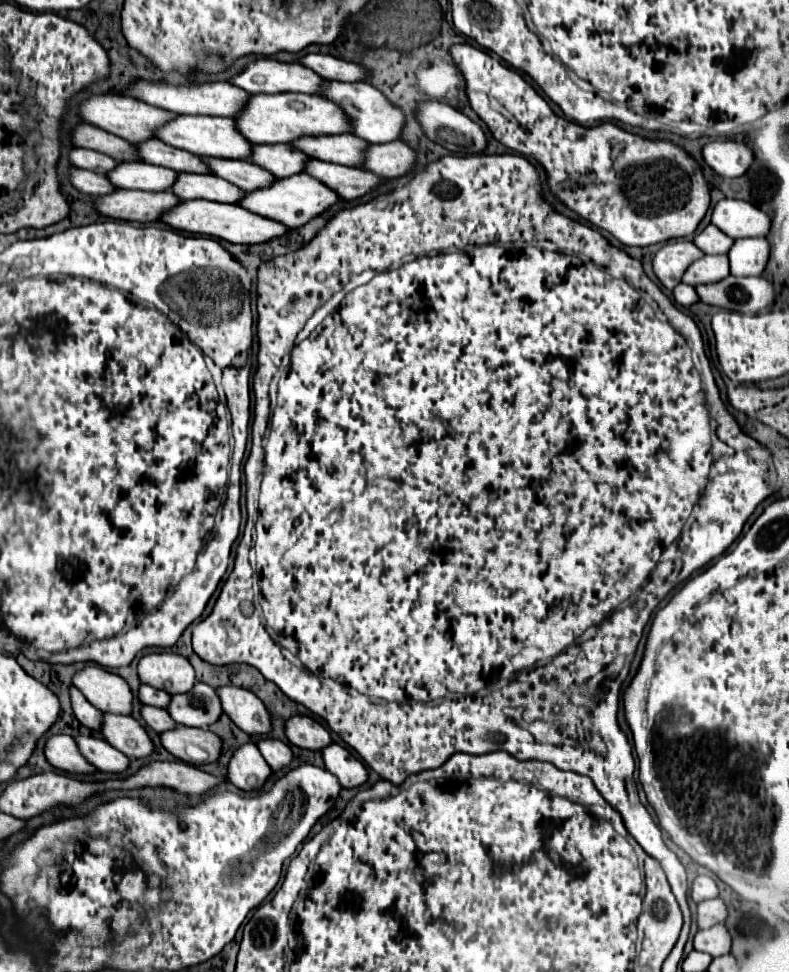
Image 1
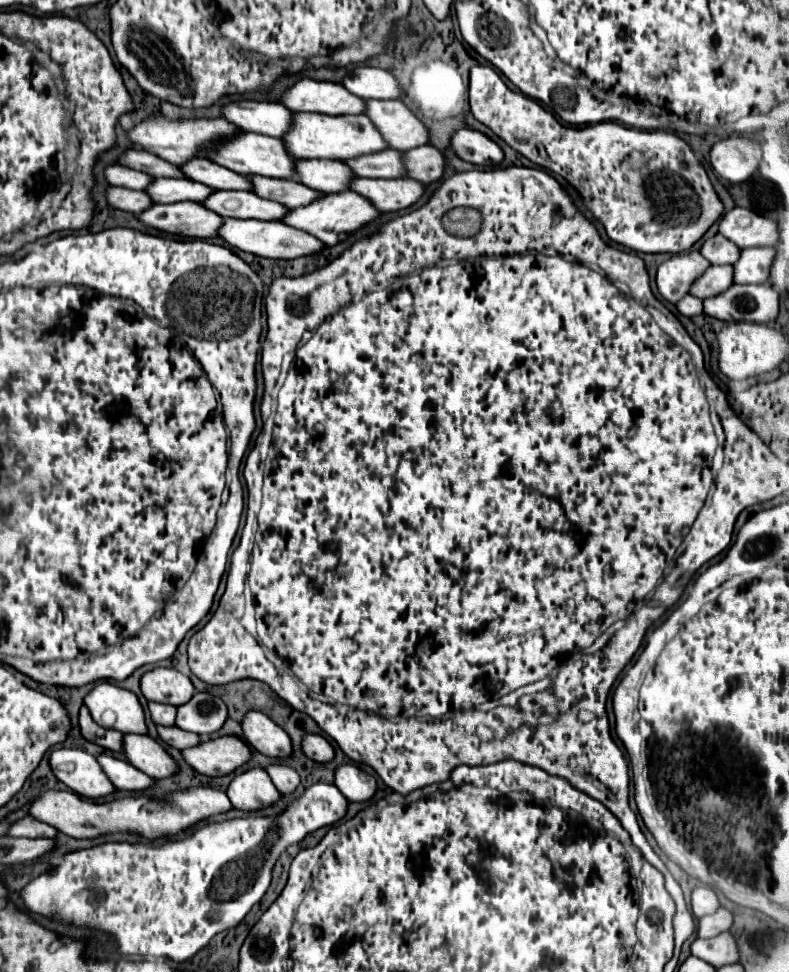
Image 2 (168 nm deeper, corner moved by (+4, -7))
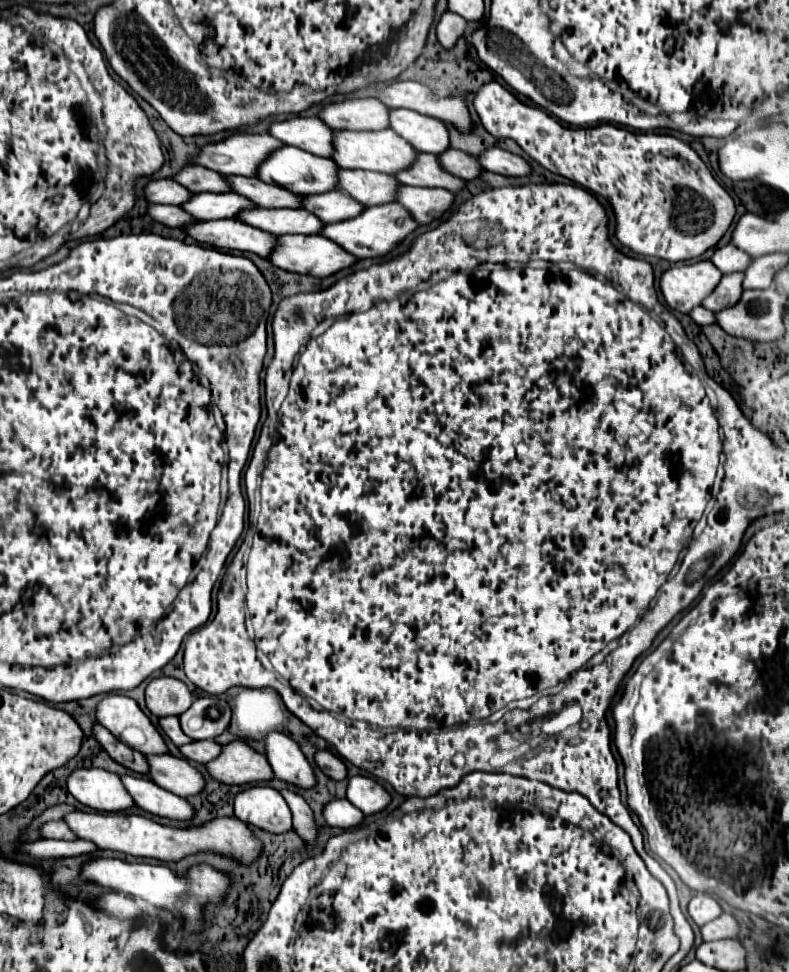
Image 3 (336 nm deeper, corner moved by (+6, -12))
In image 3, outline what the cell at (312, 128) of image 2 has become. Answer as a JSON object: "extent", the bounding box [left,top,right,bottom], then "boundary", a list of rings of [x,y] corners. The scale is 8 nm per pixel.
{"extent":[332,130,418,172],"boundary":[[[334,130],[332,140],[332,160],[338,168],[362,168],[362,170],[374,170],[374,172],[398,172],[398,168],[406,168],[418,152],[410,148],[400,136],[394,134],[394,130],[372,130],[372,132],[354,132],[354,130]]]}

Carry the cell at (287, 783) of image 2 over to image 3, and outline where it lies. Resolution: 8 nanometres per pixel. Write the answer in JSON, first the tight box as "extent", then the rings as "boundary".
{"extent":[280,790,316,842],"boundary":[[[280,790],[280,794],[284,796],[292,816],[294,816],[294,830],[306,840],[306,842],[314,842],[316,840],[316,828],[314,828],[314,816],[310,806],[306,804],[306,800],[292,792],[292,790]]]}

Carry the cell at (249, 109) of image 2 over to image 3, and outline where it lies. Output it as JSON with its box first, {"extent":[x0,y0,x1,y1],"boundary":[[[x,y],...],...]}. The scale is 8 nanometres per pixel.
{"extent":[268,116,332,156],"boundary":[[[292,116],[288,120],[272,122],[268,126],[270,136],[278,138],[288,146],[296,146],[318,156],[330,152],[330,132],[332,130],[326,128],[322,120],[304,118],[304,116]]]}

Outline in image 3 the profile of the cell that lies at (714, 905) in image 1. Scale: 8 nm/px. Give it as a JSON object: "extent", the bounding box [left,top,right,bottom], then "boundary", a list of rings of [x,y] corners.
{"extent":[702,914,738,940],"boundary":[[[720,914],[716,920],[702,926],[702,938],[708,940],[722,940],[722,938],[736,938],[738,924],[730,914]]]}

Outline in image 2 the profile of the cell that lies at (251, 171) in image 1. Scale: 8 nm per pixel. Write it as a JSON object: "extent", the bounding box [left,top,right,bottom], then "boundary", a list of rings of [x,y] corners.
{"extent":[250,175,324,207],"boundary":[[[250,175],[256,195],[264,199],[278,201],[286,207],[304,207],[304,203],[312,203],[316,195],[324,195],[320,191],[312,191],[310,187],[304,187],[302,183],[296,183],[294,179],[272,179],[272,177],[260,177]]]}

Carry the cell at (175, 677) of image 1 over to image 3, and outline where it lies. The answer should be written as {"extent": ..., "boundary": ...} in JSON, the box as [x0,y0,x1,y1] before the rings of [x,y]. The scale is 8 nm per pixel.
{"extent":[146,676,194,718],"boundary":[[[160,676],[146,686],[146,706],[158,718],[170,714],[180,716],[192,706],[192,702],[194,696],[182,680]]]}

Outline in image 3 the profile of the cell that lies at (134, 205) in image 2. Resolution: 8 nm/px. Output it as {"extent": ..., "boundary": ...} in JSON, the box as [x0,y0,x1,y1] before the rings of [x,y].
{"extent":[148,204,194,228],"boundary":[[[148,204],[148,214],[152,220],[156,220],[164,226],[172,226],[172,228],[194,220],[192,216],[186,216],[186,212],[182,212],[182,208],[166,206],[166,204]]]}

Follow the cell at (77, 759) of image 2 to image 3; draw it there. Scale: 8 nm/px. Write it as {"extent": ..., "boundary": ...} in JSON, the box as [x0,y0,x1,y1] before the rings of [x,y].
{"extent":[68,768,134,812],"boundary":[[[76,768],[68,776],[68,792],[84,806],[100,812],[120,812],[134,802],[122,788],[120,776],[104,768]]]}

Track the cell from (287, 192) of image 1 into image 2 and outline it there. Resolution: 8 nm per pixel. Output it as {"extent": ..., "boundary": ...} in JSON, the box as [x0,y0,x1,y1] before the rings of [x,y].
{"extent":[282,191,382,247],"boundary":[[[348,191],[348,193],[330,193],[330,195],[320,197],[312,205],[292,209],[282,219],[282,223],[288,223],[288,225],[302,229],[302,231],[308,231],[332,247],[332,245],[338,245],[338,243],[346,241],[348,237],[352,237],[364,225],[376,221],[380,215],[382,215],[382,211],[376,211],[376,207],[372,207],[372,203],[368,203],[368,199],[364,199],[362,195],[356,195],[354,191]]]}

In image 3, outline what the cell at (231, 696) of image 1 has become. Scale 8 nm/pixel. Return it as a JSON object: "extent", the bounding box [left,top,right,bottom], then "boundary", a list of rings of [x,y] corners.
{"extent":[264,732,314,788],"boundary":[[[268,732],[264,738],[266,758],[274,776],[302,788],[314,786],[314,772],[300,746],[282,732]]]}

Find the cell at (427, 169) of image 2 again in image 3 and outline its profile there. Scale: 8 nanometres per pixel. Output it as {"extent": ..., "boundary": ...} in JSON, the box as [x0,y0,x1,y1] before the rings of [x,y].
{"extent":[438,148,480,180],"boundary":[[[448,148],[446,152],[438,154],[438,162],[440,166],[452,174],[452,176],[458,176],[462,180],[472,180],[480,174],[480,164],[476,162],[474,156],[468,156],[466,152],[462,150],[454,150],[454,148]]]}

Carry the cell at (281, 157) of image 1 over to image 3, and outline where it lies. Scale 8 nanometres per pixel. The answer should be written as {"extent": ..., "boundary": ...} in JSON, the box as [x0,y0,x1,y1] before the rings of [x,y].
{"extent":[338,170,398,206],"boundary":[[[338,170],[338,190],[358,200],[362,206],[390,202],[390,192],[398,188],[390,174],[370,170]]]}

